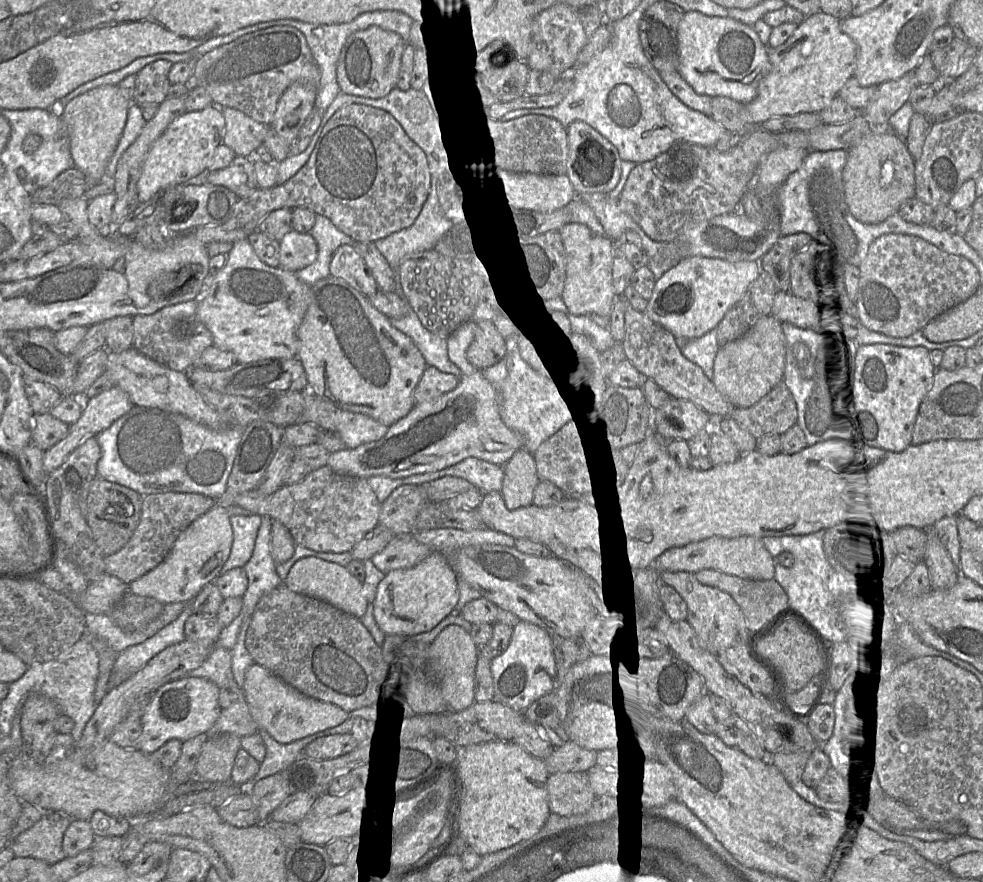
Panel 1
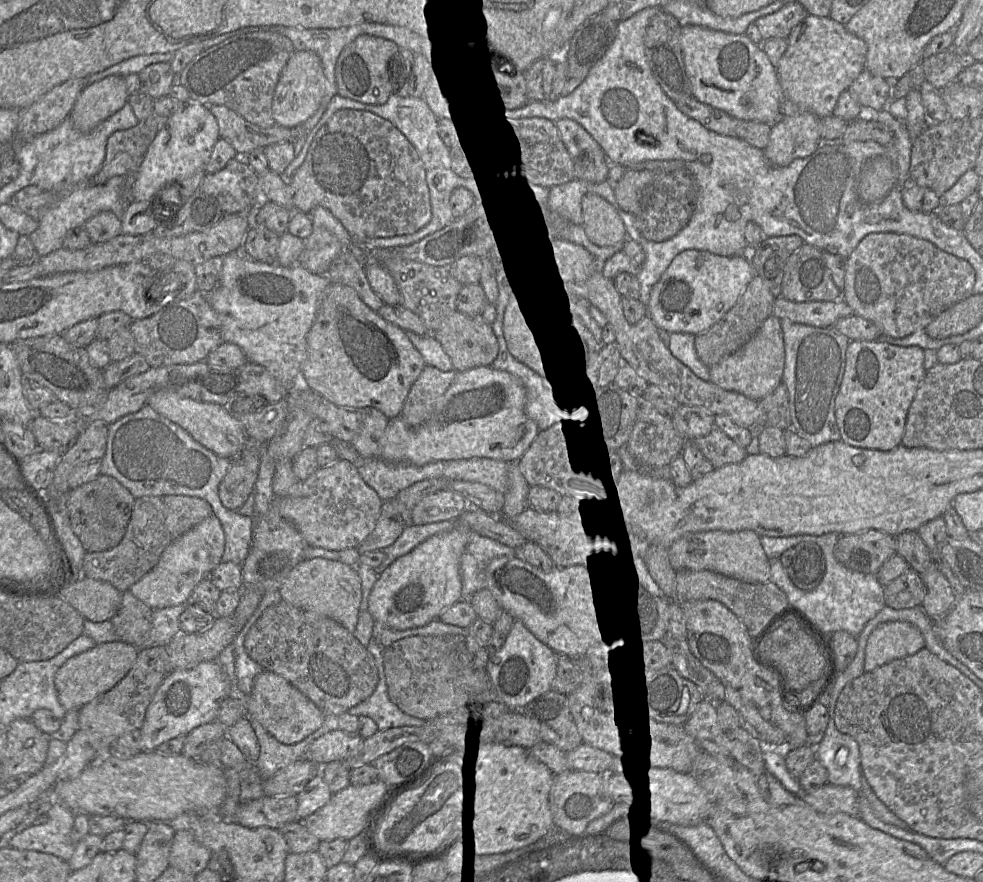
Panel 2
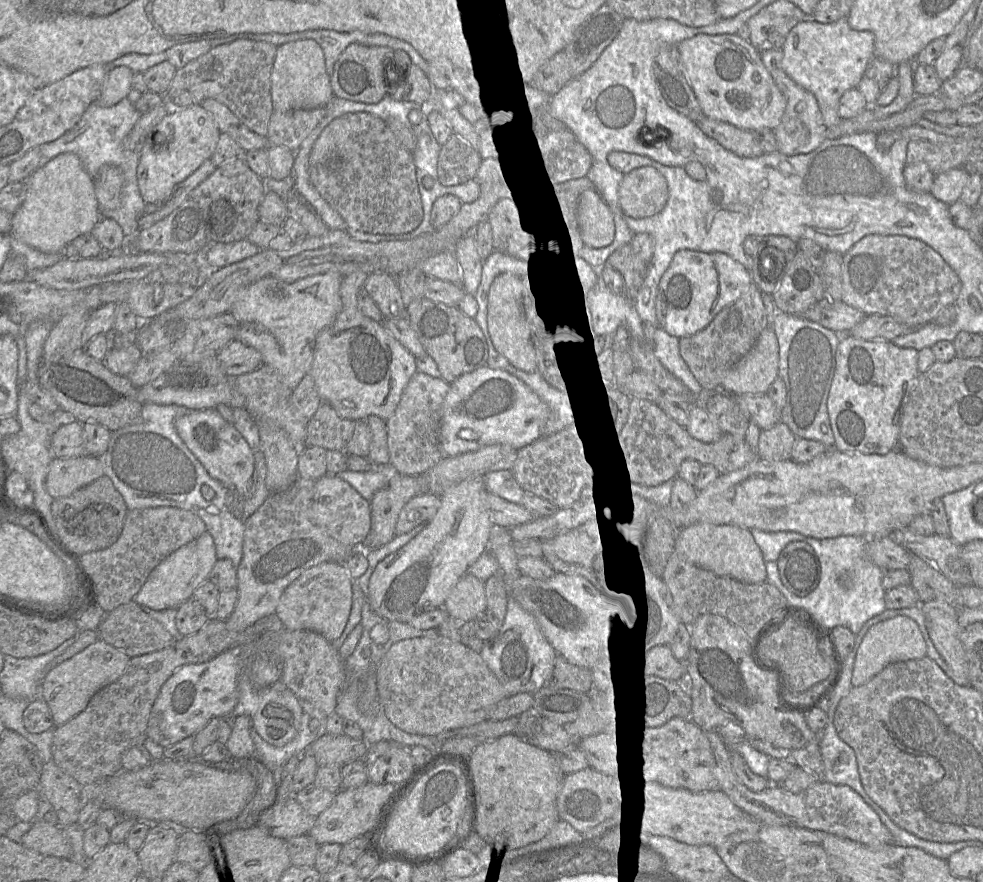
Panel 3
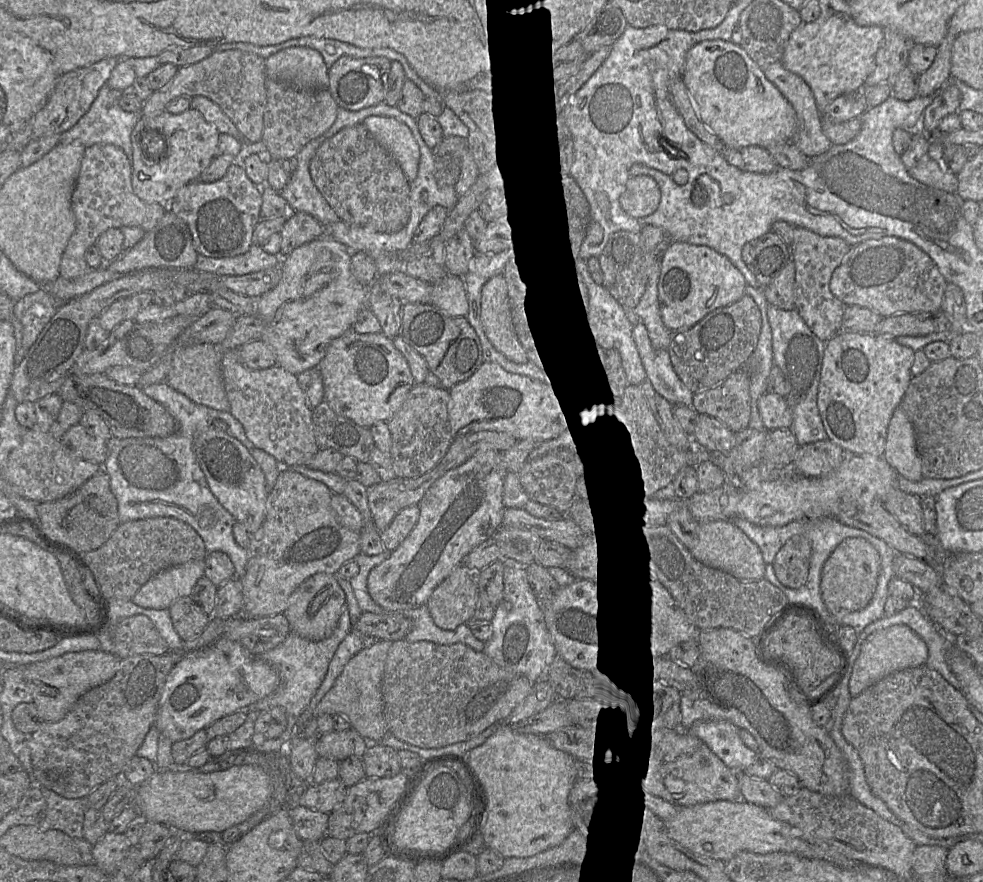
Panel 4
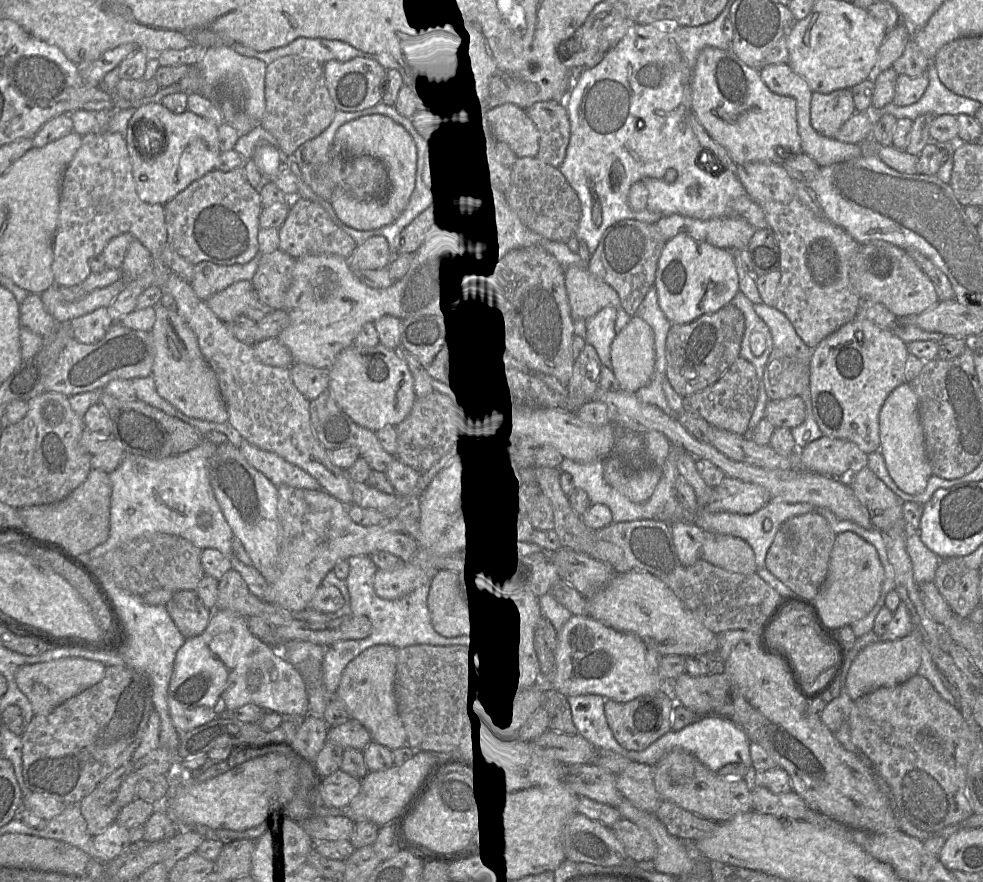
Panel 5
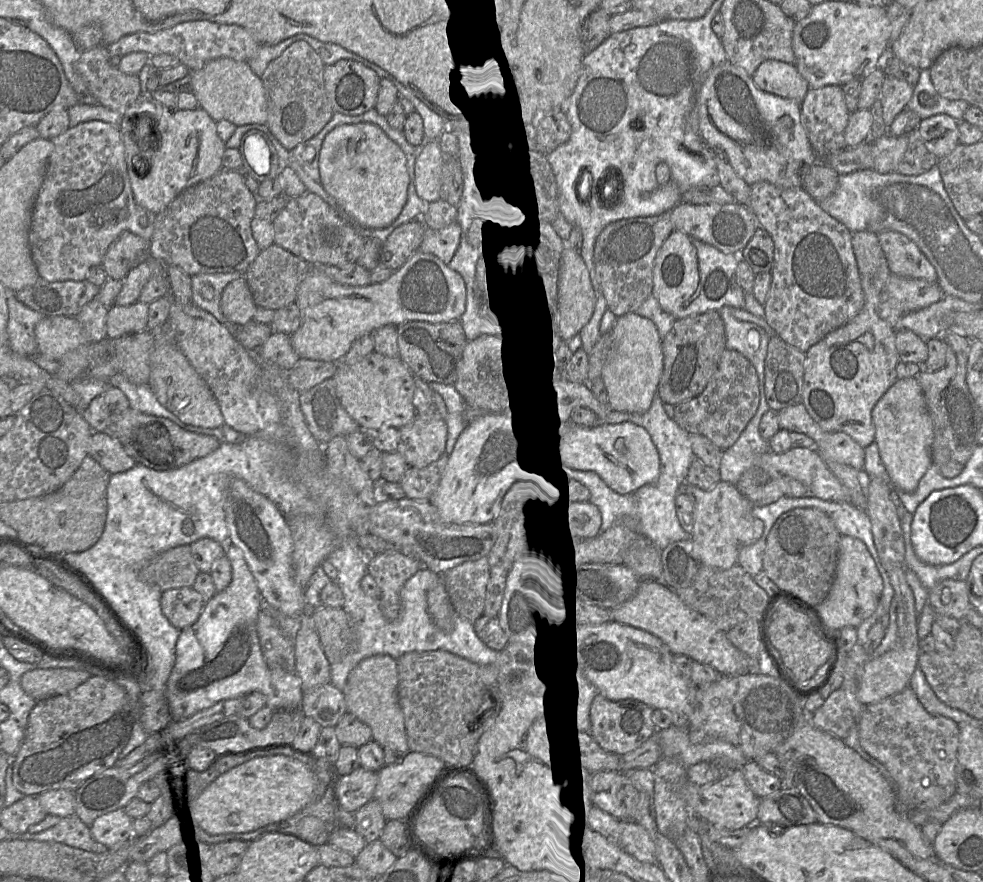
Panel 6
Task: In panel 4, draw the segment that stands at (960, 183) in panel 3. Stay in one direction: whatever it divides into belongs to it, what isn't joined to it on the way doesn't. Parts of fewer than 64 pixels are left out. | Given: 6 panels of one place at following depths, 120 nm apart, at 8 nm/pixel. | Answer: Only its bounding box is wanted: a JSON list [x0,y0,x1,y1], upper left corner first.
[908,155,958,193]

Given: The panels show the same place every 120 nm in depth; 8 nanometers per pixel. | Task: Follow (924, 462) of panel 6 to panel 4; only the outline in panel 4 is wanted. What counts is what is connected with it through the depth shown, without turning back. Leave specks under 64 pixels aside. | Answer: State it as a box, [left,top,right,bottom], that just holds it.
[883,406,923,482]

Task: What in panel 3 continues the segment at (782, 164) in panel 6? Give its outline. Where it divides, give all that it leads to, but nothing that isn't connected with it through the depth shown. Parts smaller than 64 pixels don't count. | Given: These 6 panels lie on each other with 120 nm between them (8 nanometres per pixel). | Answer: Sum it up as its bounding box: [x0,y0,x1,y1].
[678,34,786,132]

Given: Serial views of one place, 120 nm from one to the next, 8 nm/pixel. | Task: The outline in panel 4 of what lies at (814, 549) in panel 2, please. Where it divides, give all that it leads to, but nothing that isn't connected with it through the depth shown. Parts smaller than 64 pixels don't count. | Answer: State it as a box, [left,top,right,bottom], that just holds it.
[772,534,811,589]

